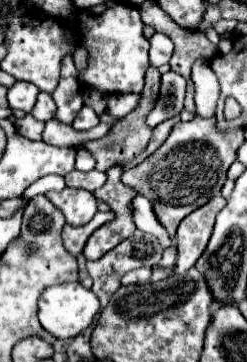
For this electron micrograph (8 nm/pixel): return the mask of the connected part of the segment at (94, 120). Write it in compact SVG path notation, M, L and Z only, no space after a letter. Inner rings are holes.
M84 106L84 108L76 114L72 126L74 126L76 130L88 130L88 128L94 128L94 126L98 126L98 116L96 116L96 112L94 112L90 106Z

